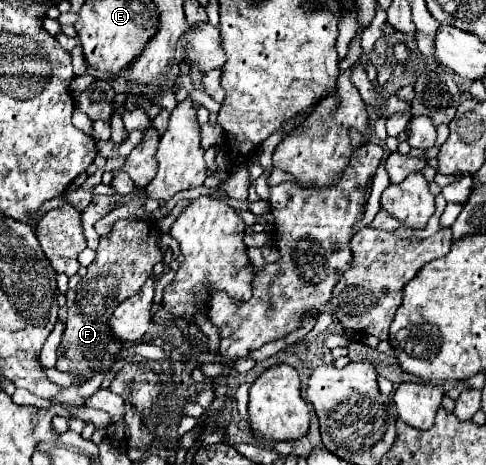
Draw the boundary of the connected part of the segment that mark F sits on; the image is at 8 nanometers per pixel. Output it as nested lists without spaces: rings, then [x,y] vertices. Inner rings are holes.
[[[119,220],[113,226],[111,236],[101,238],[97,258],[89,264],[87,274],[77,284],[77,300],[69,308],[63,340],[57,348],[57,370],[69,372],[71,376],[81,376],[85,382],[93,378],[91,372],[111,370],[115,356],[125,348],[125,344],[113,336],[107,322],[119,302],[141,290],[155,264],[163,258],[158,245],[159,232],[153,228],[155,224],[149,222]]]

